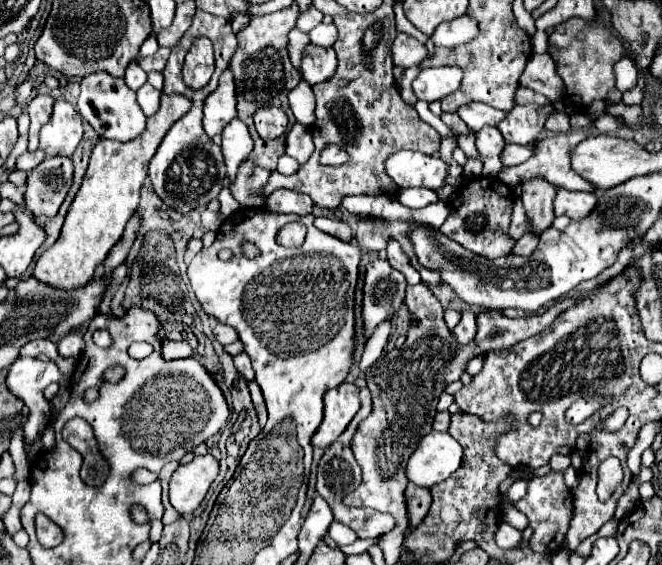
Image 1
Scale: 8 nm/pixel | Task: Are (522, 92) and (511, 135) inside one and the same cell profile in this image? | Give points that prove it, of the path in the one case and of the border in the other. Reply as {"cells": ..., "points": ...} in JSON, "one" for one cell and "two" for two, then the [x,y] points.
{"cells":"two","points":[[516,104],[518,106],[533,104],[538,106],[553,107]]}

